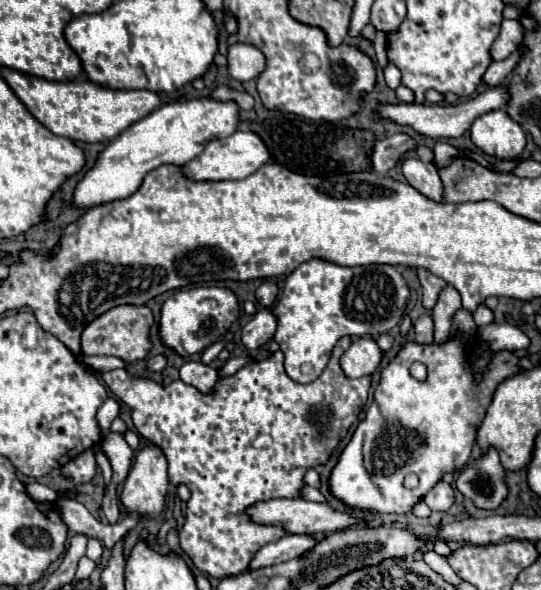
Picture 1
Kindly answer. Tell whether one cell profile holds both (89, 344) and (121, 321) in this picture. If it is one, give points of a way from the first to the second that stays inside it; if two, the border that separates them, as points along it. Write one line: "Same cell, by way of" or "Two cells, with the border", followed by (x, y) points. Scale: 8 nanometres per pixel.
Same cell, by way of (88, 341), (104, 321)

